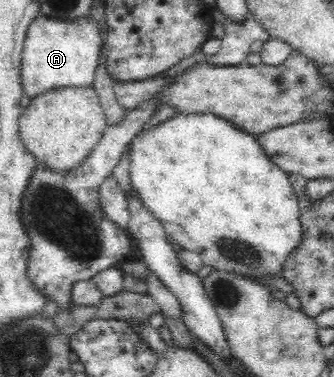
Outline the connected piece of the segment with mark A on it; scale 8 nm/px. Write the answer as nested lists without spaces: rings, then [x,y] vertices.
[[[38,16],[29,25],[24,42],[20,73],[22,91],[32,100],[35,97],[39,97],[39,95],[45,95],[47,91],[59,91],[63,87],[92,86],[95,69],[98,66],[101,45],[102,38],[93,19],[79,19],[75,20],[75,23],[70,23],[69,20],[49,19]]]

